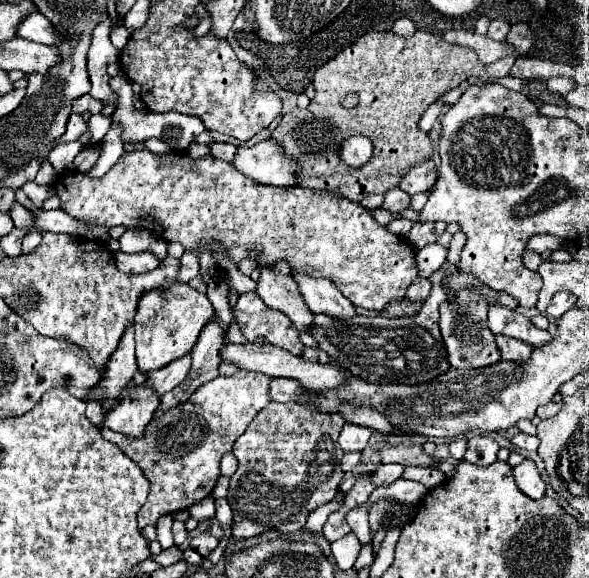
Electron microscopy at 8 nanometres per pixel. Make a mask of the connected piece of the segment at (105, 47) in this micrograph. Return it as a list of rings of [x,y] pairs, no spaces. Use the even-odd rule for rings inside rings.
[[[106,17],[106,21],[98,23],[94,27],[92,33],[92,43],[88,49],[88,75],[90,75],[90,83],[92,83],[92,91],[90,95],[98,101],[110,101],[116,103],[116,95],[112,93],[110,85],[108,85],[108,73],[106,67],[110,63],[116,63],[120,57],[120,51],[110,43],[110,31],[114,27],[122,25],[122,17]]]

